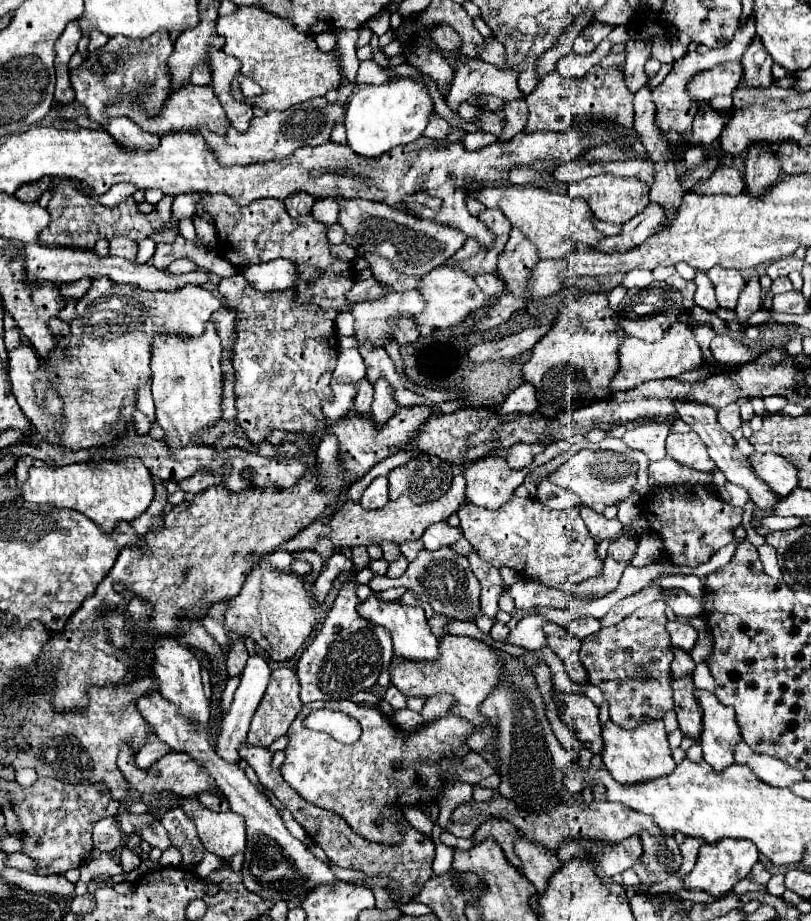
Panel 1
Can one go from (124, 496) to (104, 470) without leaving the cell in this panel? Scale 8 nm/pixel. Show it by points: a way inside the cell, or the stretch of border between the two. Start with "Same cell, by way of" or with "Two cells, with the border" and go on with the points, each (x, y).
Same cell, by way of (107, 488)

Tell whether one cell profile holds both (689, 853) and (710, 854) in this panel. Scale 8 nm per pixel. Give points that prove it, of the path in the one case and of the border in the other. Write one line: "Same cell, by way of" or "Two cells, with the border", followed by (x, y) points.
Two cells, with the border (681, 879), (684, 879), (693, 870), (693, 867), (695, 866), (697, 860), (699, 849), (704, 845), (704, 843)

